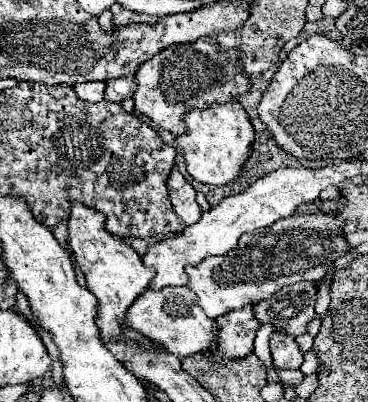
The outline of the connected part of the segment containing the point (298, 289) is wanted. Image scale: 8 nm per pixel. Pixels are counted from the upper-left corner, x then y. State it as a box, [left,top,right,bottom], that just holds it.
[253,281,319,337]

